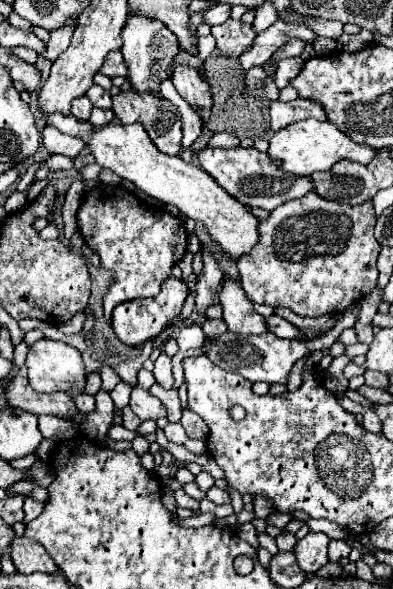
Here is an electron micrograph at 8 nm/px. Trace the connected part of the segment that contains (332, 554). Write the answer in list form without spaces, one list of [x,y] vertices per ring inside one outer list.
[[[330,540],[330,550],[328,550],[328,558],[330,562],[340,562],[344,558],[348,558],[350,554],[350,546],[344,540]]]

